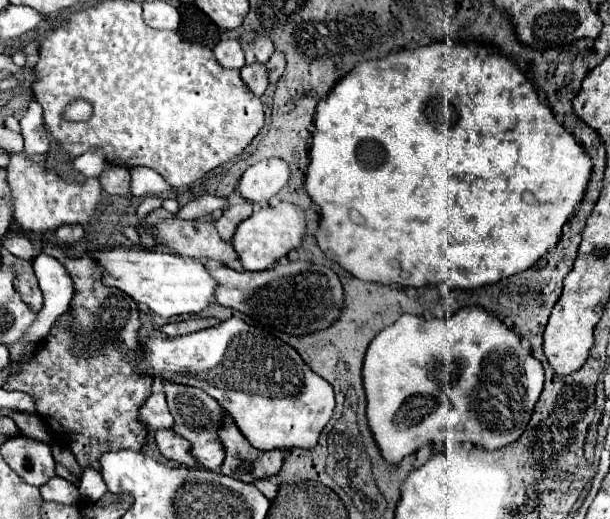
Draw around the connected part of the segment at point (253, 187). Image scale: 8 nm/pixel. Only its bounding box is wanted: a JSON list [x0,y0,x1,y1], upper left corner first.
[240,157,290,203]

